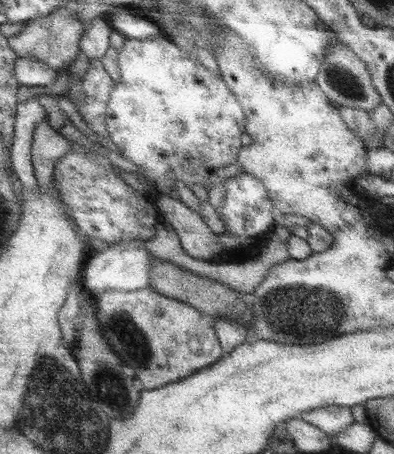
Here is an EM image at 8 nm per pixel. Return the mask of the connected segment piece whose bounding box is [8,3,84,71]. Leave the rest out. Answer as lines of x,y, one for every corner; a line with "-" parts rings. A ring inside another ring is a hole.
73,3
59,7
40,21
24,24
24,29
19,34
8,38
12,50
19,57
39,60
57,71
62,71
64,65
72,64
79,53
79,42
84,32
82,21
73,12
72,5

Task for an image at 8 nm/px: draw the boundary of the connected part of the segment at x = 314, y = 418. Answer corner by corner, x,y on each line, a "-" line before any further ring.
336,405
309,410
299,417
304,422
320,428
328,437
336,437
338,433
346,431
355,422
351,407

